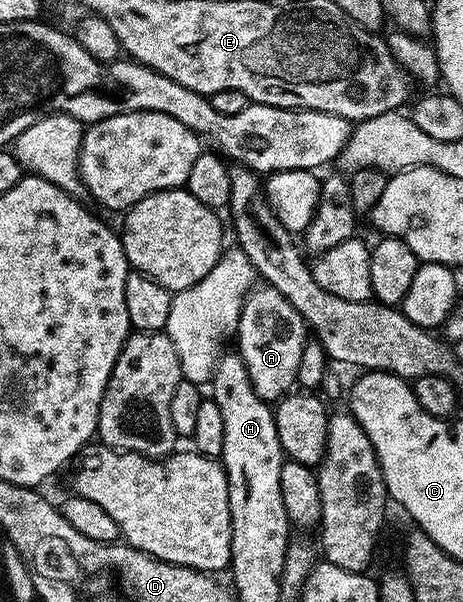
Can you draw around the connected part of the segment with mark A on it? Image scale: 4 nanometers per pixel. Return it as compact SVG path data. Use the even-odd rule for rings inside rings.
M252 287L243 297L243 309L239 311L239 345L237 351L249 370L249 382L259 397L268 402L278 402L296 387L301 366L301 350L307 345L309 329L301 314L276 288Z

